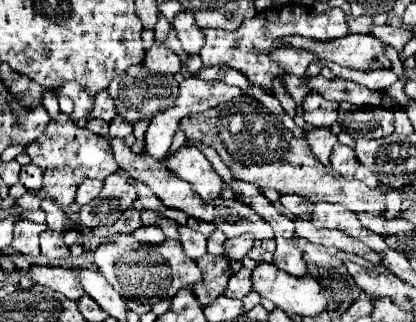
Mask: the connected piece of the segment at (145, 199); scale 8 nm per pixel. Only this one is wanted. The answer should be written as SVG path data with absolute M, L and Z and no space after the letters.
M122 169L120 171L114 171L114 173L118 173L118 175L124 175L134 187L136 187L136 193L138 193L138 201L140 201L140 205L144 207L144 209L154 209L154 211L158 211L160 215L164 215L164 217L168 217L168 219L174 219L176 223L180 223L180 225L186 225L186 227L192 227L192 229L200 229L204 235L210 235L214 229L216 229L216 225L214 223L204 223L202 219L192 219L192 215L184 215L182 211L176 211L176 209L170 209L170 207L166 207L146 185L142 185L142 183L138 183L136 179L132 179L128 173L124 173Z

